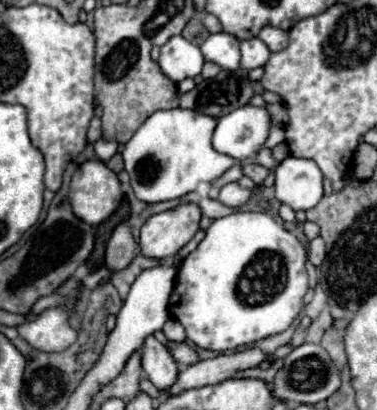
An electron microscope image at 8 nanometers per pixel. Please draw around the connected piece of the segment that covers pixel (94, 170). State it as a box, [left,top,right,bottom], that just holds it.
[69,159,121,227]

